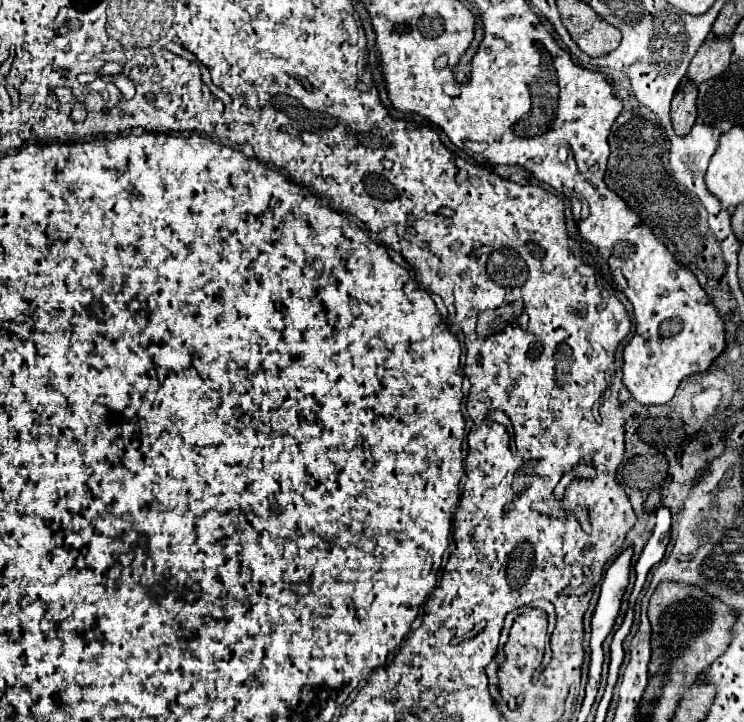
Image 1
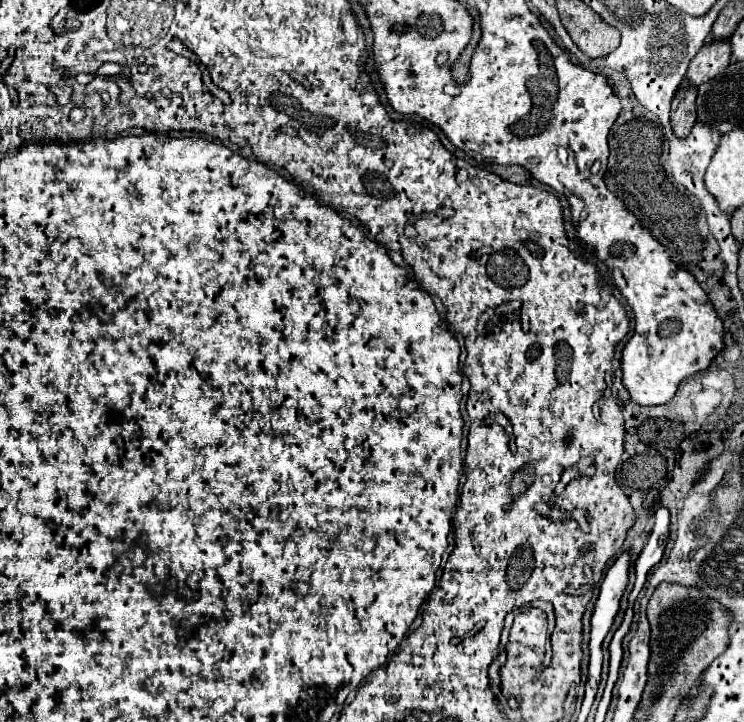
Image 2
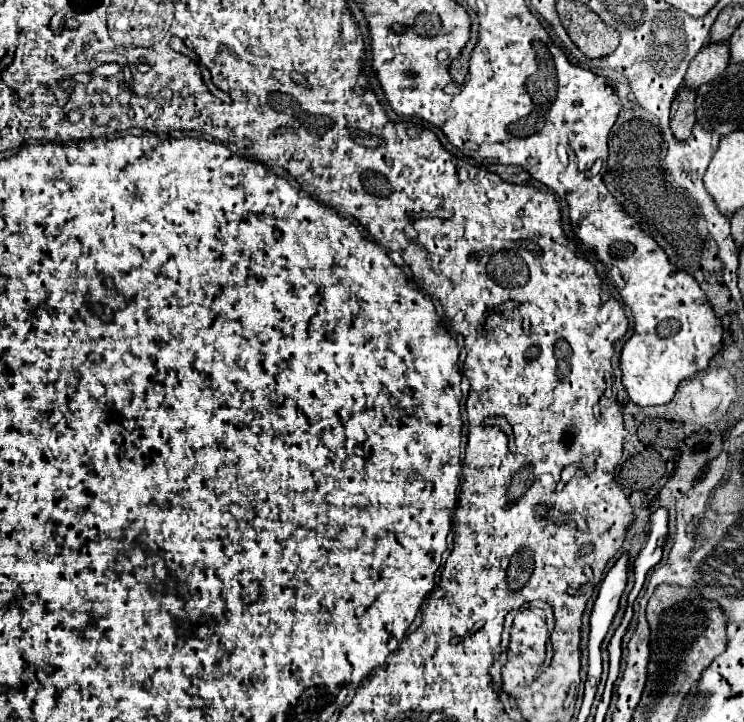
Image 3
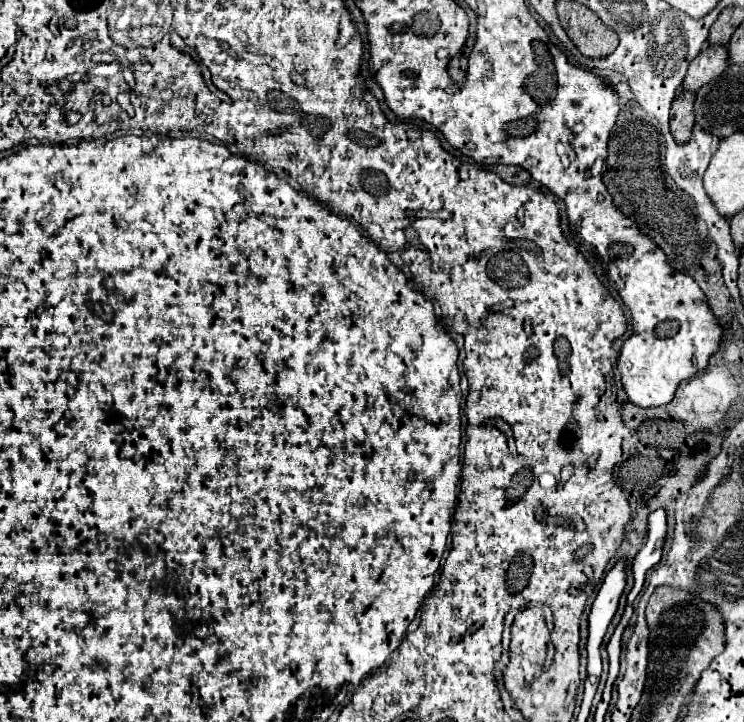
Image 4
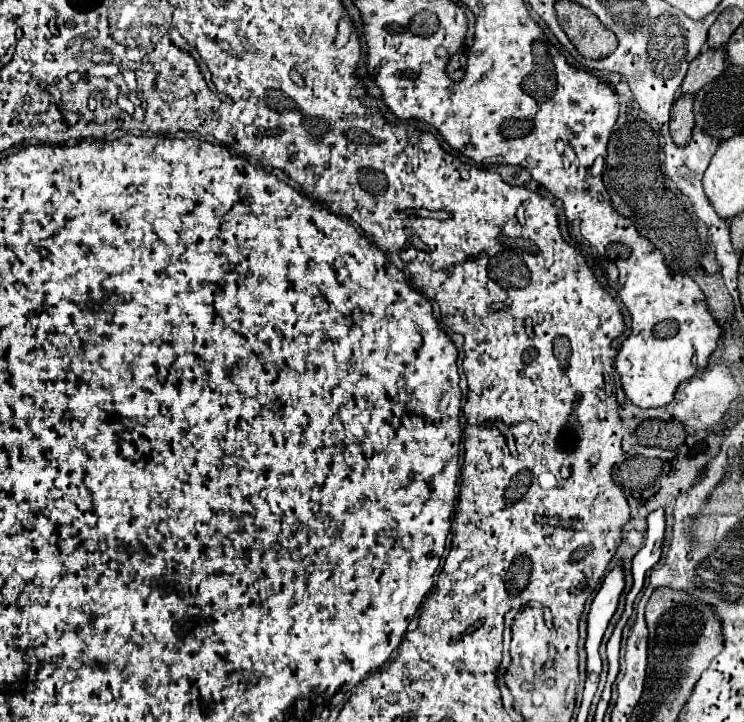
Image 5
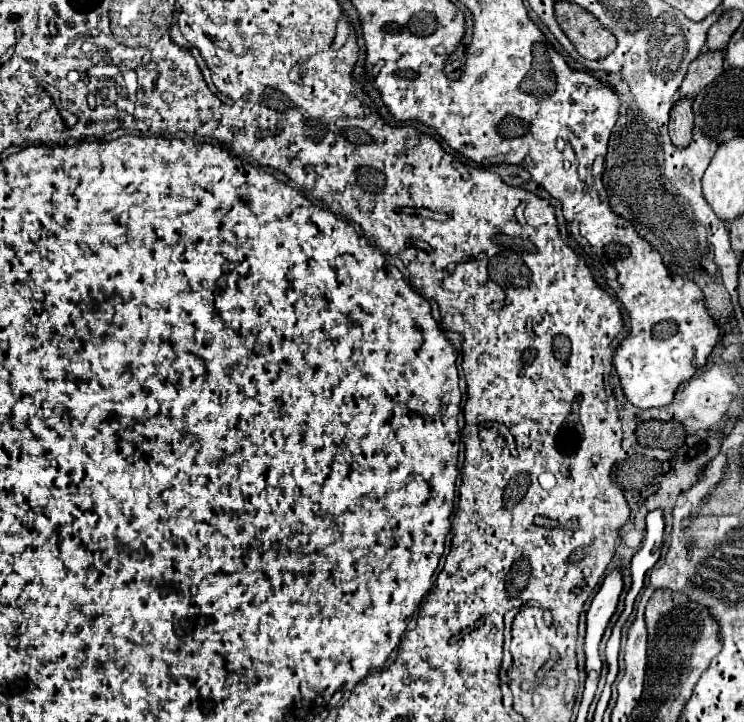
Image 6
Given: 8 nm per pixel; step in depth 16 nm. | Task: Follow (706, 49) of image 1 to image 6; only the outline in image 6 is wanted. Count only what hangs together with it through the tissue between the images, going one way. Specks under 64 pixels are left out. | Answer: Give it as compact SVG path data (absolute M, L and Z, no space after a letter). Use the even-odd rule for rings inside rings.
M702 52L688 68L686 78L678 90L678 98L694 98L700 90L704 90L716 76L722 74L724 52Z

